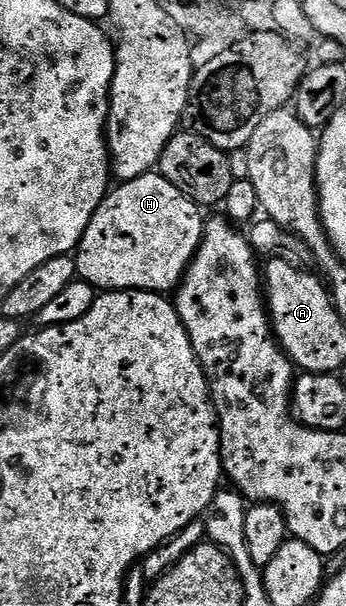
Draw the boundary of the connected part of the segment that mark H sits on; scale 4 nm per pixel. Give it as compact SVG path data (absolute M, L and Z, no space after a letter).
M157 171L121 182L107 194L84 231L76 250L78 277L98 291L143 289L166 295L169 289L177 290L202 242L202 213L195 201Z

